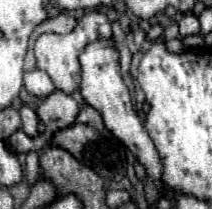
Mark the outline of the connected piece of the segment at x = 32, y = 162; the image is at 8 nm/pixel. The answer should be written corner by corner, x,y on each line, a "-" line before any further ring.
29,152
27,154
27,164
25,164
25,178
29,182
29,186
33,186
41,176
41,168
39,168
39,152

